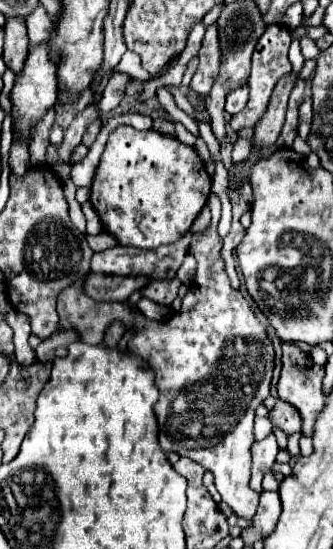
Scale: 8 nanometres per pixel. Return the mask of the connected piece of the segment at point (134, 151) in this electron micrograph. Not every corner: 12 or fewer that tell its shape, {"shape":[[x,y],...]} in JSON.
{"shape":[[111,131],[91,205],[121,245],[185,235],[211,193],[193,147]]}

